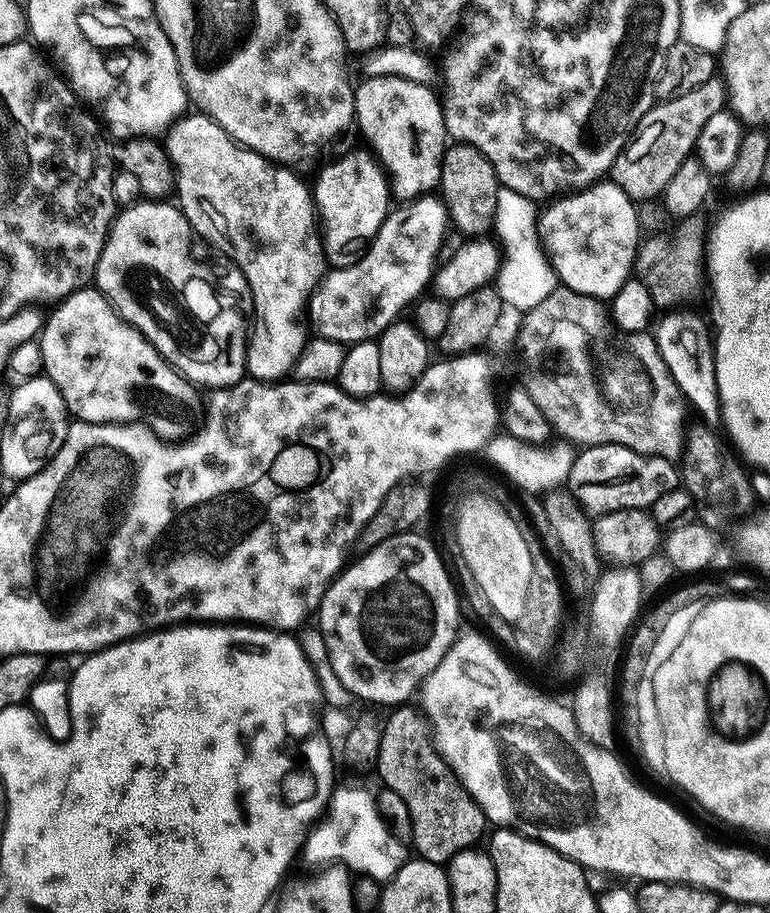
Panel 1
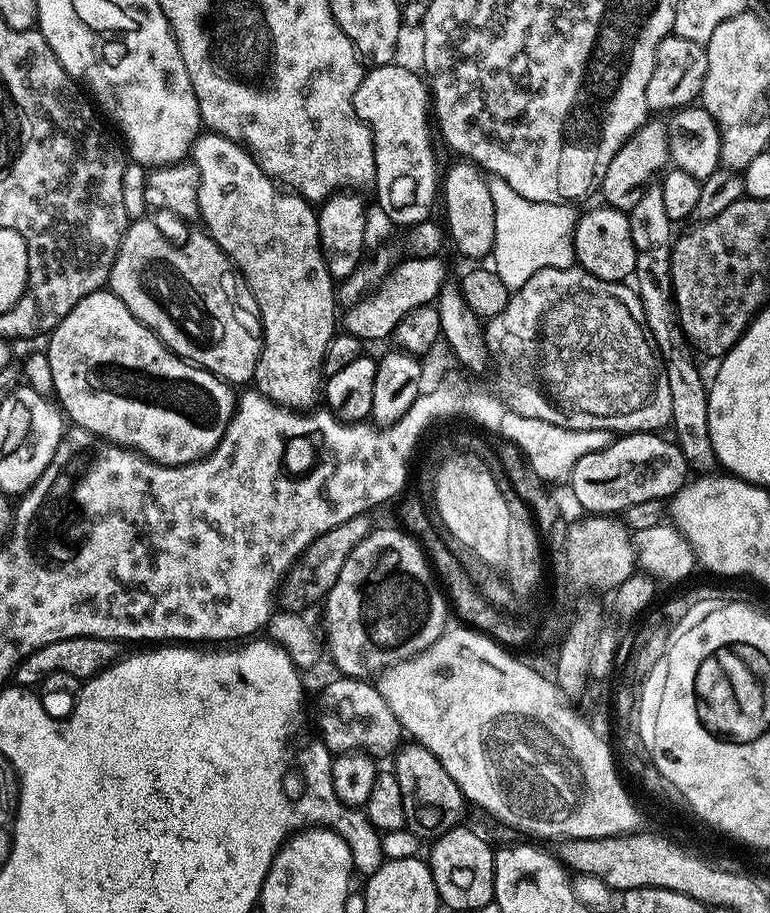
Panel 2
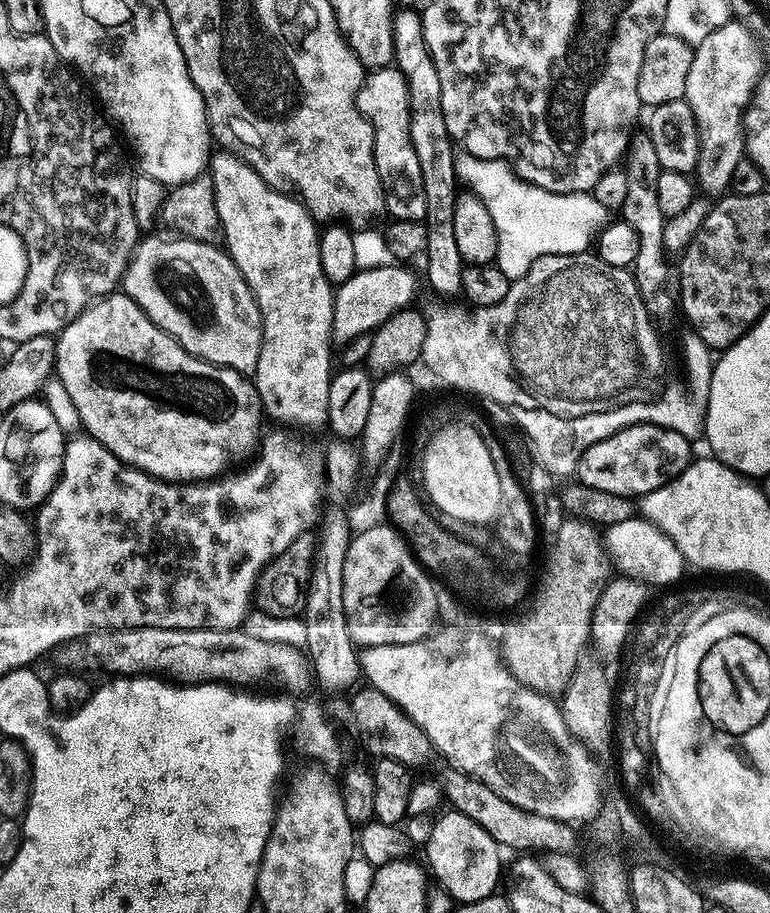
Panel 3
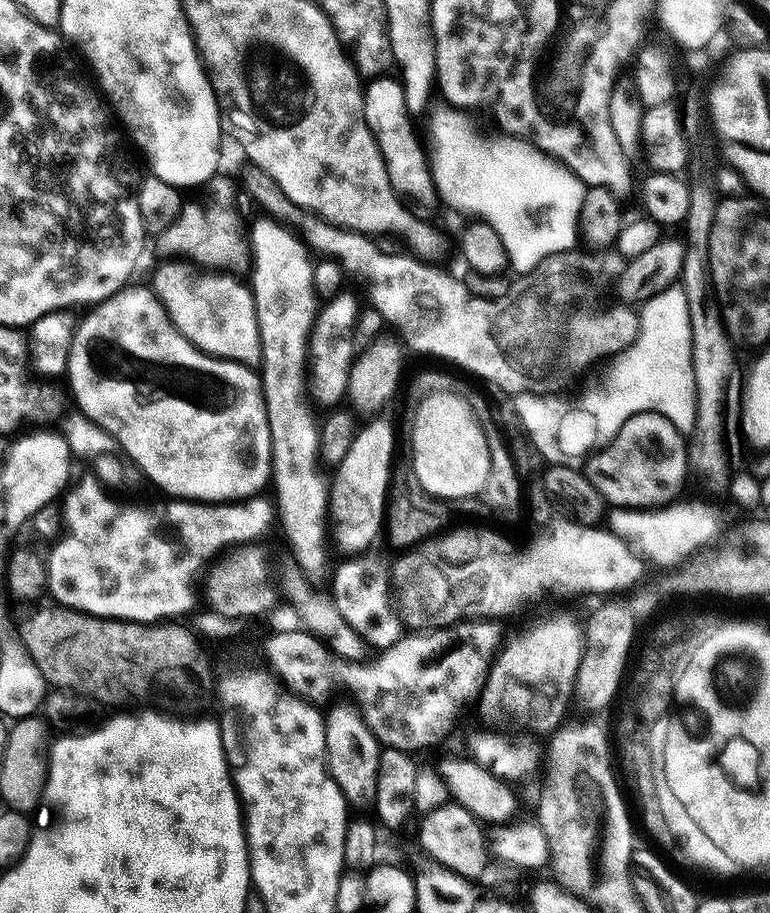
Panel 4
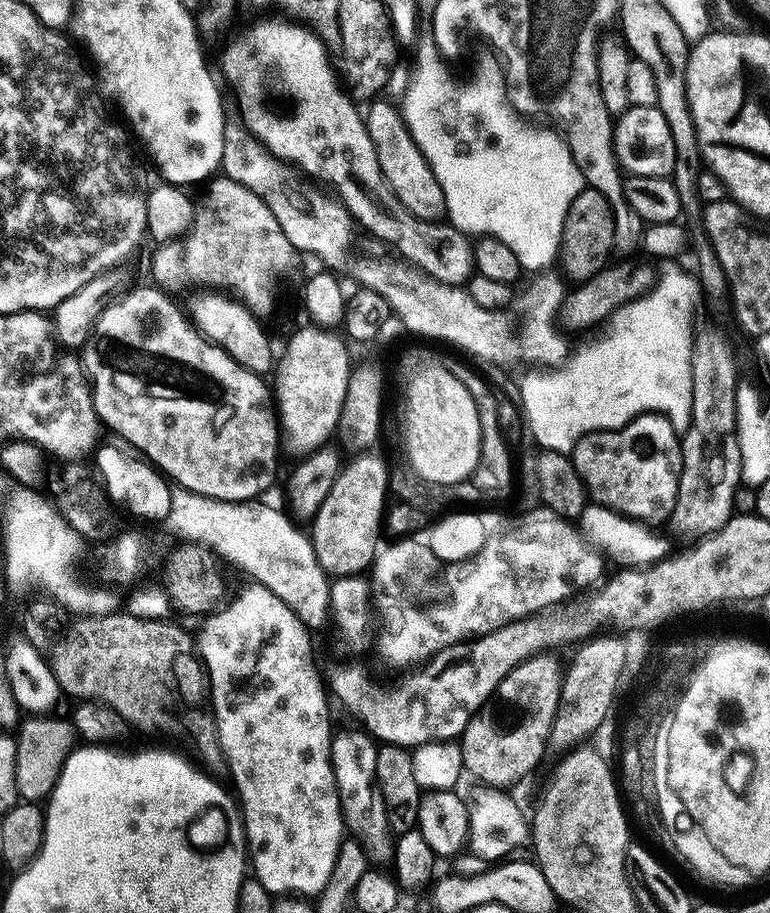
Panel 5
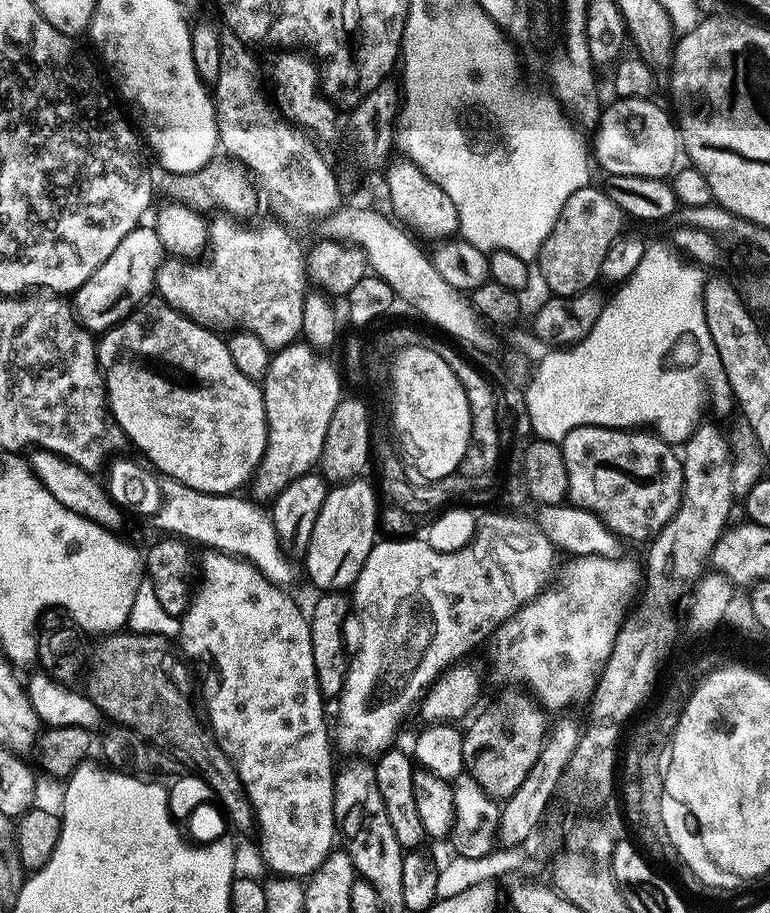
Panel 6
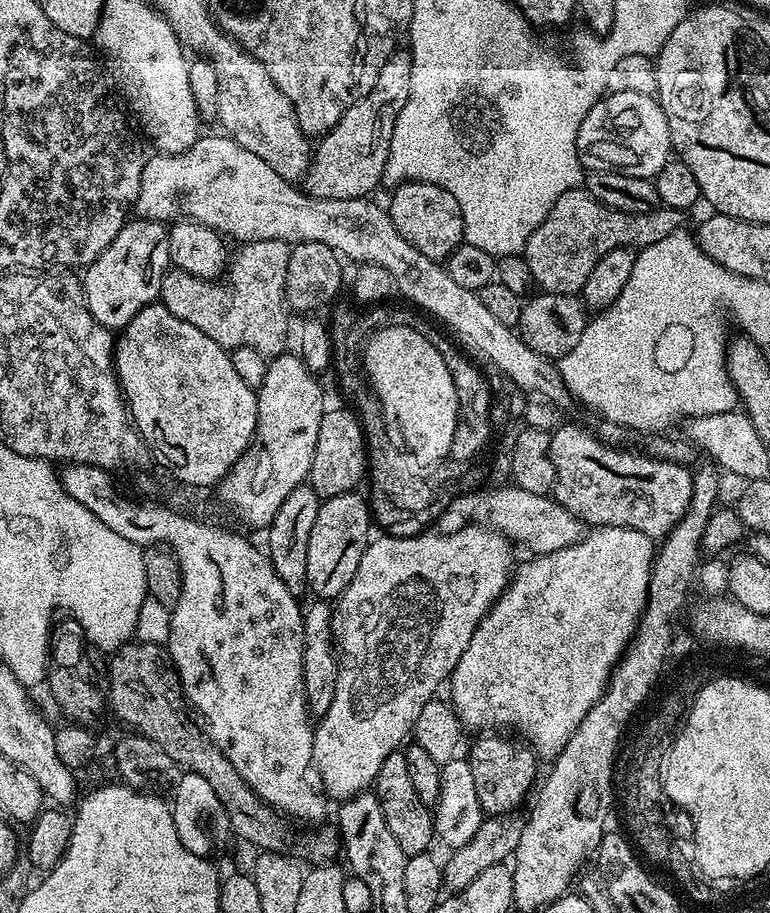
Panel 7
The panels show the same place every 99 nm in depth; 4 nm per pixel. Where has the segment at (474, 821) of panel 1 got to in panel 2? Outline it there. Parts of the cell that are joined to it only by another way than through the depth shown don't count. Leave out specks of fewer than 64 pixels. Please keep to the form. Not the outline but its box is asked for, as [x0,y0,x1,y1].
[390,742,466,842]

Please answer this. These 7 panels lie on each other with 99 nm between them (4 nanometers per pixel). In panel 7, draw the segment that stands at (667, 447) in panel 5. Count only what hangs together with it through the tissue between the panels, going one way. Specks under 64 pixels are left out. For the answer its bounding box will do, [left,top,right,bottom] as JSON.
[549,424,693,538]

